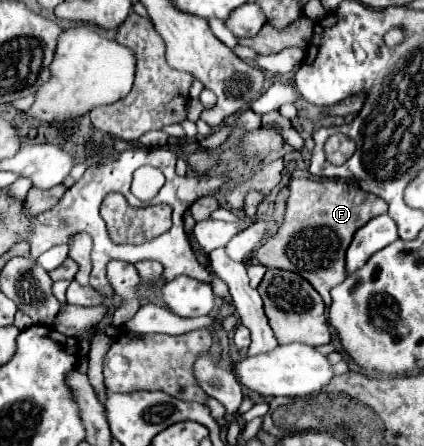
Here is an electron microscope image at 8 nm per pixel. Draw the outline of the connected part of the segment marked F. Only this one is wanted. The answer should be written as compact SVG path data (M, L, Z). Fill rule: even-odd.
M300 178L290 182L286 220L274 238L268 238L256 252L266 268L290 270L306 278L330 306L330 288L346 278L346 250L352 236L378 214L386 214L388 204L358 186L340 180Z

